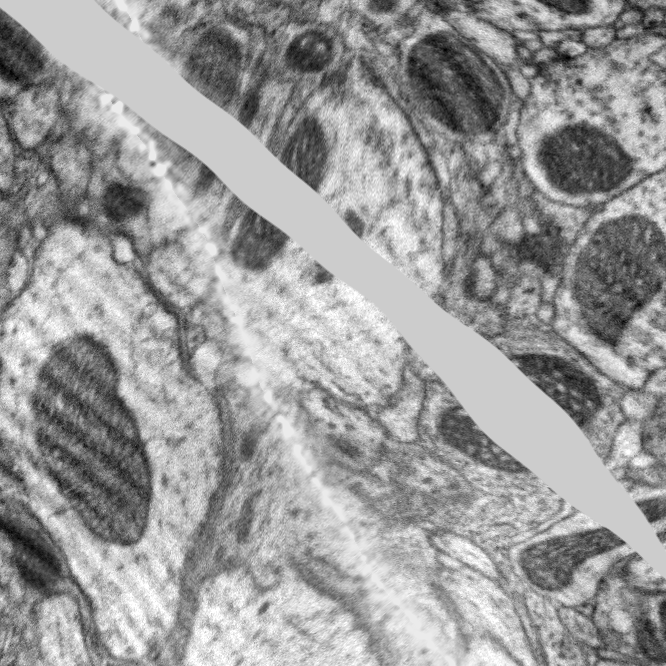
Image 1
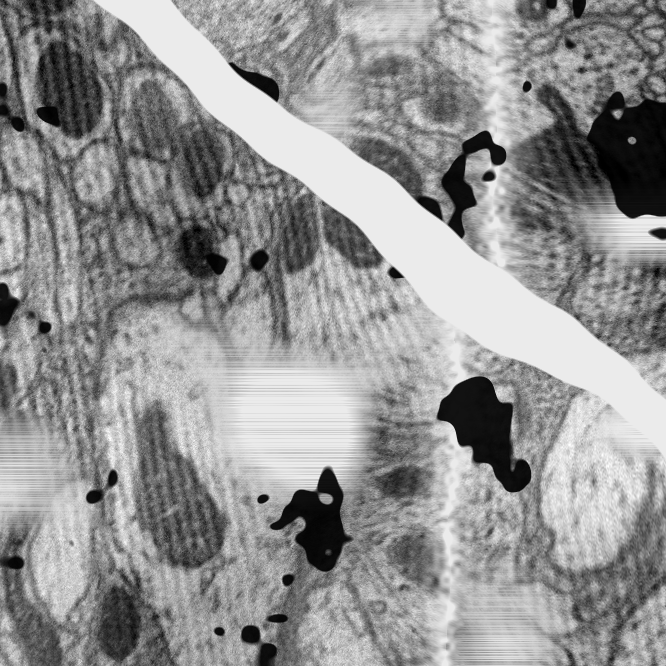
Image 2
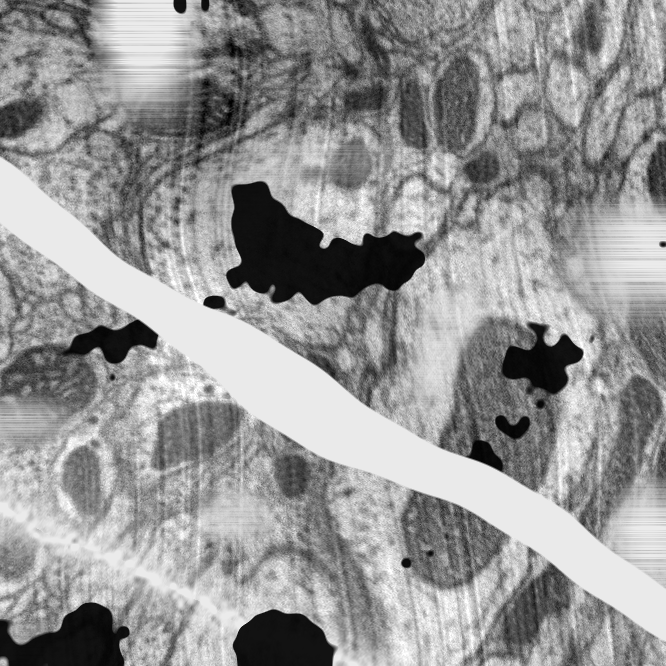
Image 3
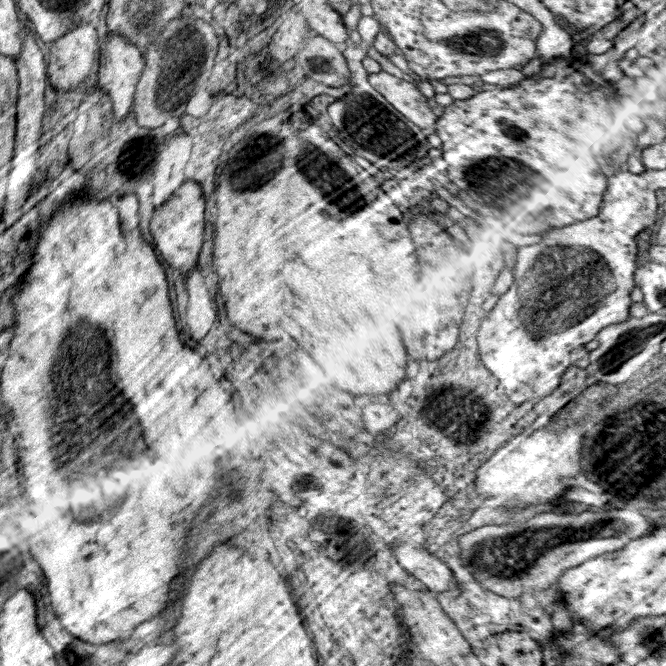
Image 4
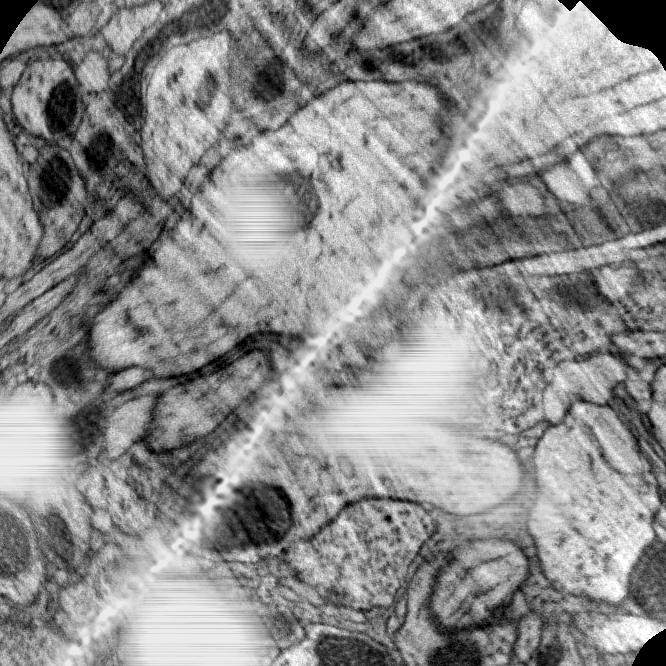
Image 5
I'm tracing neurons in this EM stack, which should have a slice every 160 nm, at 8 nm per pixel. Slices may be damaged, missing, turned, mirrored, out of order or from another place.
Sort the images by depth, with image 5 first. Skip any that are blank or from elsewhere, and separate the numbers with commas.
5, 2, 4, 1, 3

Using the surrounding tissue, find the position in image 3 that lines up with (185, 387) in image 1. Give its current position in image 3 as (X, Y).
(383, 383)

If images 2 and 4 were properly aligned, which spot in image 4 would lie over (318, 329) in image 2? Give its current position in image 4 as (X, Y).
(264, 252)

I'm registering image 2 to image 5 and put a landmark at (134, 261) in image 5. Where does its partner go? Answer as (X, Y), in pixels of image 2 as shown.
(112, 381)

